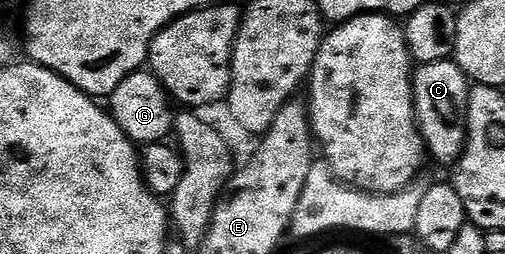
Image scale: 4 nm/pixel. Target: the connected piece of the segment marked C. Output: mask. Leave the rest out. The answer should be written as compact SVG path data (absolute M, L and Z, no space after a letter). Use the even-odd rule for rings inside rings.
M456 61L422 62L413 72L413 107L417 117L417 129L425 141L430 159L441 166L456 166L465 150L469 135L469 91L471 83Z

